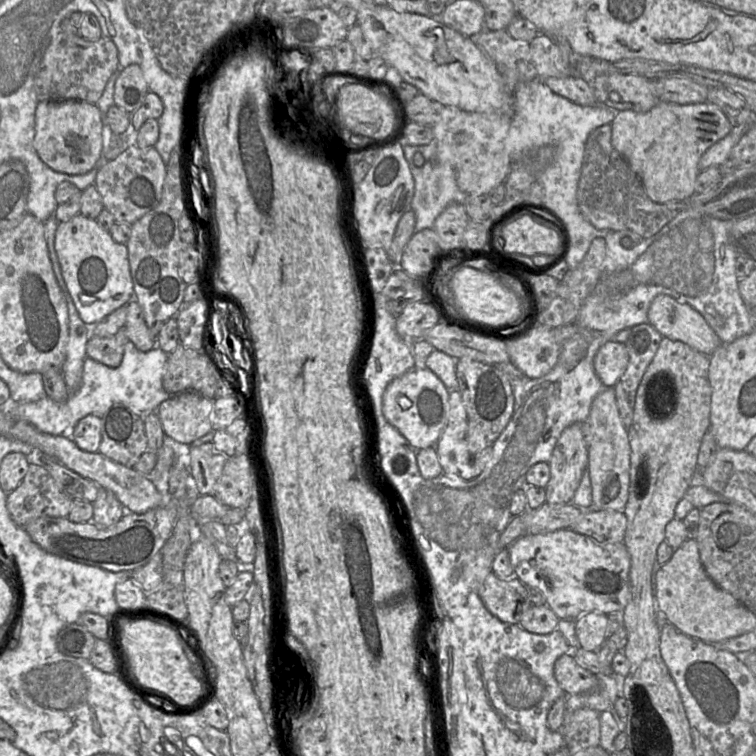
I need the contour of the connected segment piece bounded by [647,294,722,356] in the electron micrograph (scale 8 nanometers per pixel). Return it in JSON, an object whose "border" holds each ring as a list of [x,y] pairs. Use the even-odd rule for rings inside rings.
{"border":[[[659,294],[653,299],[647,318],[663,337],[681,341],[707,356],[722,344],[698,311],[668,295]]]}

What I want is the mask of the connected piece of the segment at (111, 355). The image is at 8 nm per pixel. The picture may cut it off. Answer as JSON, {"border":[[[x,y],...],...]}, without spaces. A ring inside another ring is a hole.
{"border":[[[125,327],[109,337],[92,335],[86,344],[87,356],[109,367],[118,367],[122,362],[128,340]]]}

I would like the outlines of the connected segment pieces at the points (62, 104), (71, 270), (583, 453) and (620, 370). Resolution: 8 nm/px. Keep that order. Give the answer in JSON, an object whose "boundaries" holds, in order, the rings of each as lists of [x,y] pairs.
{"boundaries":[[[[81,100],[39,101],[35,111],[34,147],[40,159],[54,171],[86,174],[102,156],[103,128],[102,112],[96,104]]],[[[78,214],[66,222],[59,222],[55,234],[55,250],[63,279],[77,312],[85,323],[95,324],[115,309],[128,304],[132,298],[135,298],[127,246],[115,242],[109,231],[103,229],[96,222],[96,219],[86,218]]],[[[573,423],[562,431],[548,461],[550,479],[545,486],[545,493],[549,504],[572,504],[574,493],[588,467],[588,450],[582,438],[580,424]]],[[[609,340],[594,356],[594,370],[605,388],[613,388],[625,372],[629,361],[624,343]]]]}

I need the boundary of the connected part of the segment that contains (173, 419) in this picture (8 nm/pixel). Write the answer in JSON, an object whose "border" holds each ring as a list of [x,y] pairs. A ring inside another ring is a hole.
{"border":[[[195,391],[170,395],[157,408],[165,435],[180,443],[191,444],[212,431],[214,400]]]}

